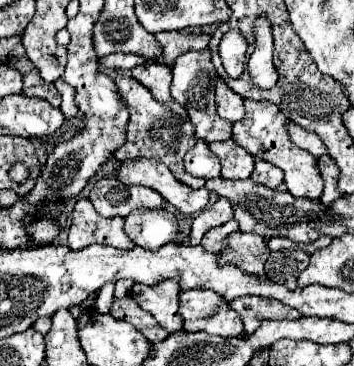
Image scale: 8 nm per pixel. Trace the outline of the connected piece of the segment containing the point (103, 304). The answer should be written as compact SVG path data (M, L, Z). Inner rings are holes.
M109 282L99 290L94 305L94 309L96 310L97 306L97 311L99 311L99 313L109 314L114 299L114 286L115 282Z

